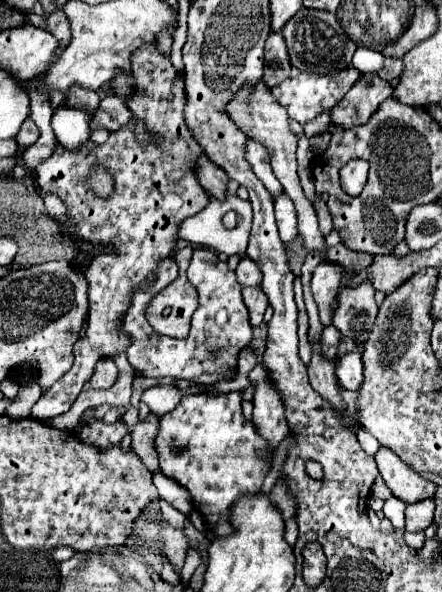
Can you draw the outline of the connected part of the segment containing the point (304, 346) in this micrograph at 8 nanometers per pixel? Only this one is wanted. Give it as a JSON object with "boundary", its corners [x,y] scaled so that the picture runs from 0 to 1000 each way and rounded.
{"boundary":[[[681,468],[665,470],[665,503],[674,522],[674,571],[676,571],[676,601],[697,620],[706,603],[704,583],[697,576],[697,532],[686,507],[686,488]]]}

